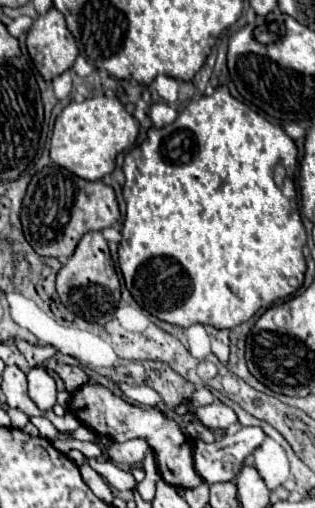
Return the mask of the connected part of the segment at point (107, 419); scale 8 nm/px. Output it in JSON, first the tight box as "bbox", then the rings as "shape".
{"bbox":[72,384,202,488],"shape":[[[86,384],[82,386],[74,396],[72,396],[72,414],[88,428],[92,428],[96,434],[110,436],[116,442],[126,442],[132,438],[146,438],[150,448],[156,452],[158,458],[158,470],[160,476],[172,484],[172,486],[182,486],[182,488],[196,488],[202,478],[194,470],[192,464],[192,440],[184,436],[178,428],[178,422],[170,422],[162,416],[158,408],[136,408],[124,402],[122,398],[116,398],[112,392],[102,388],[100,384]]]}

